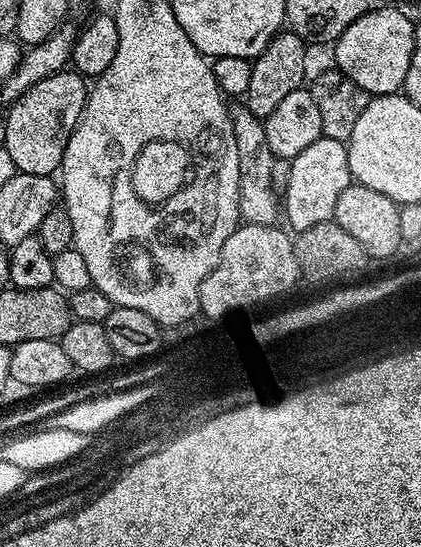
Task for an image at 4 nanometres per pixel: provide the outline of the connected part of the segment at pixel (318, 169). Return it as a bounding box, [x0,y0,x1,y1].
[283,137,353,233]

